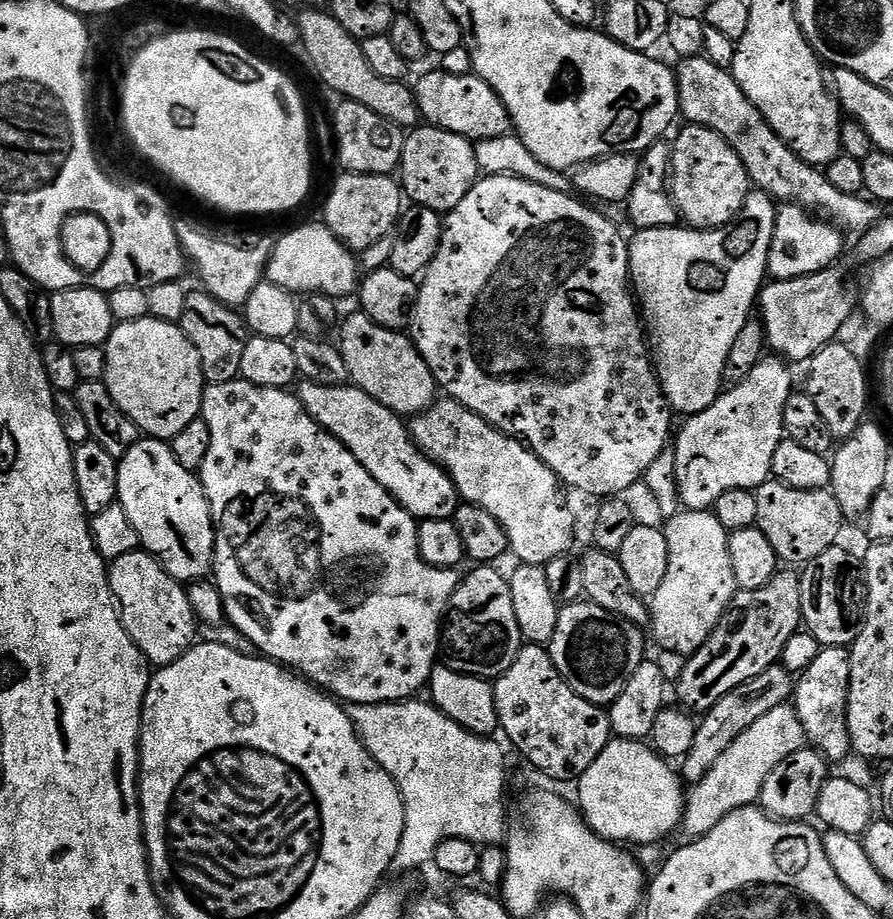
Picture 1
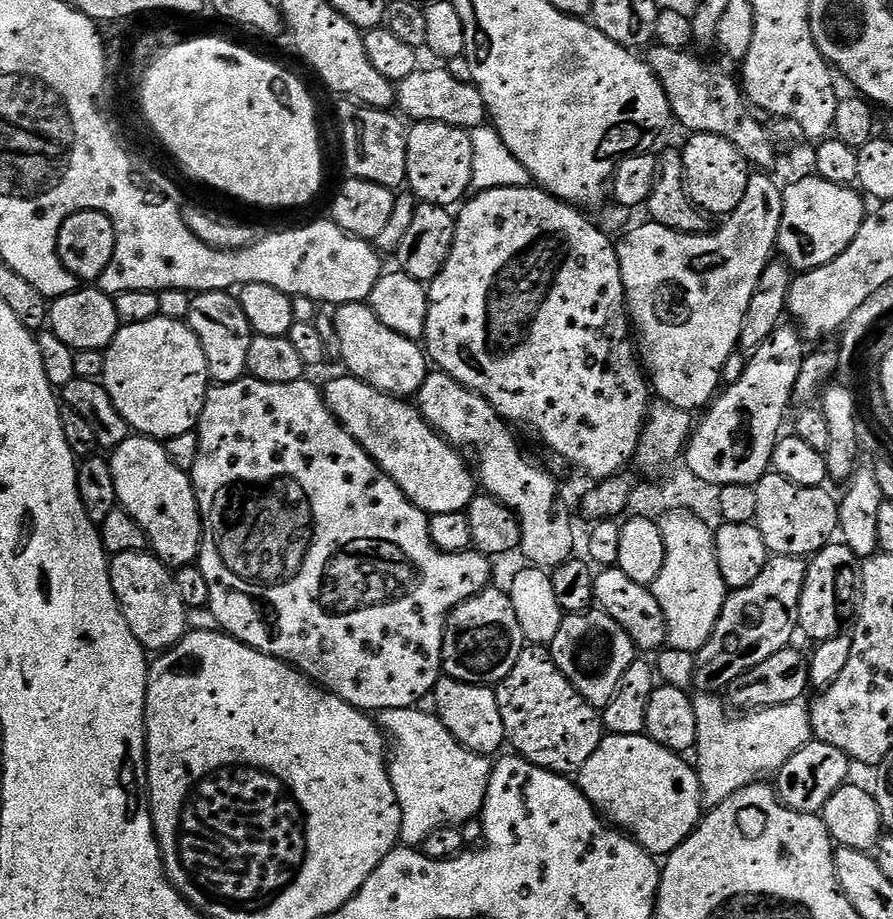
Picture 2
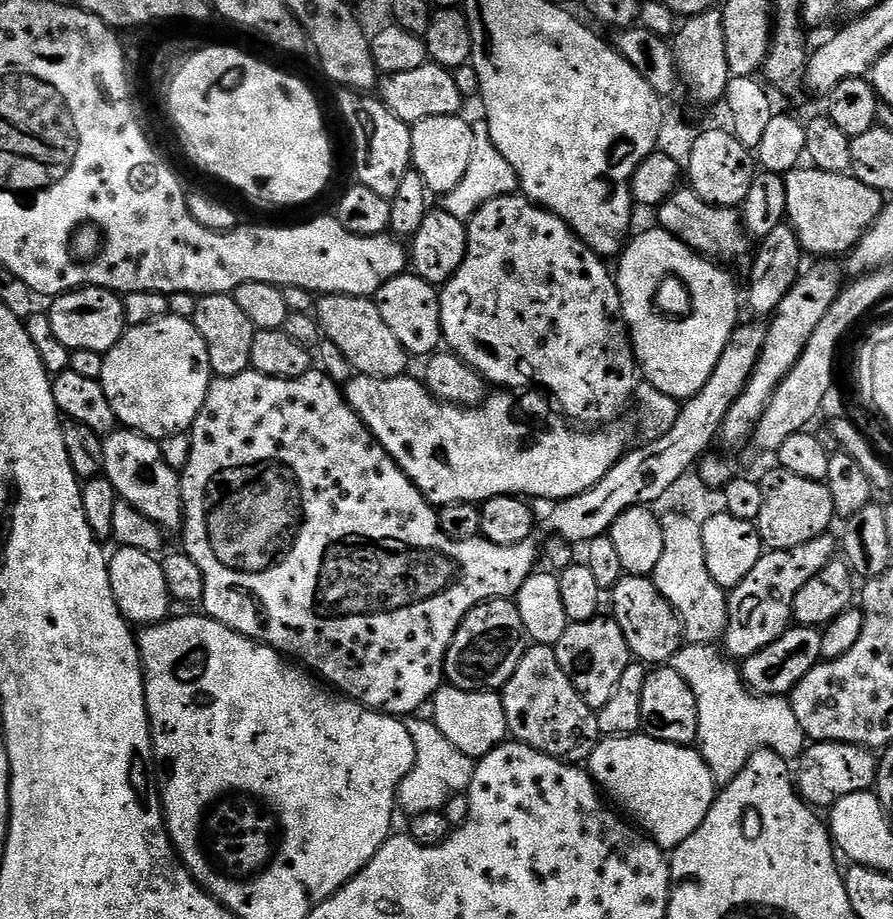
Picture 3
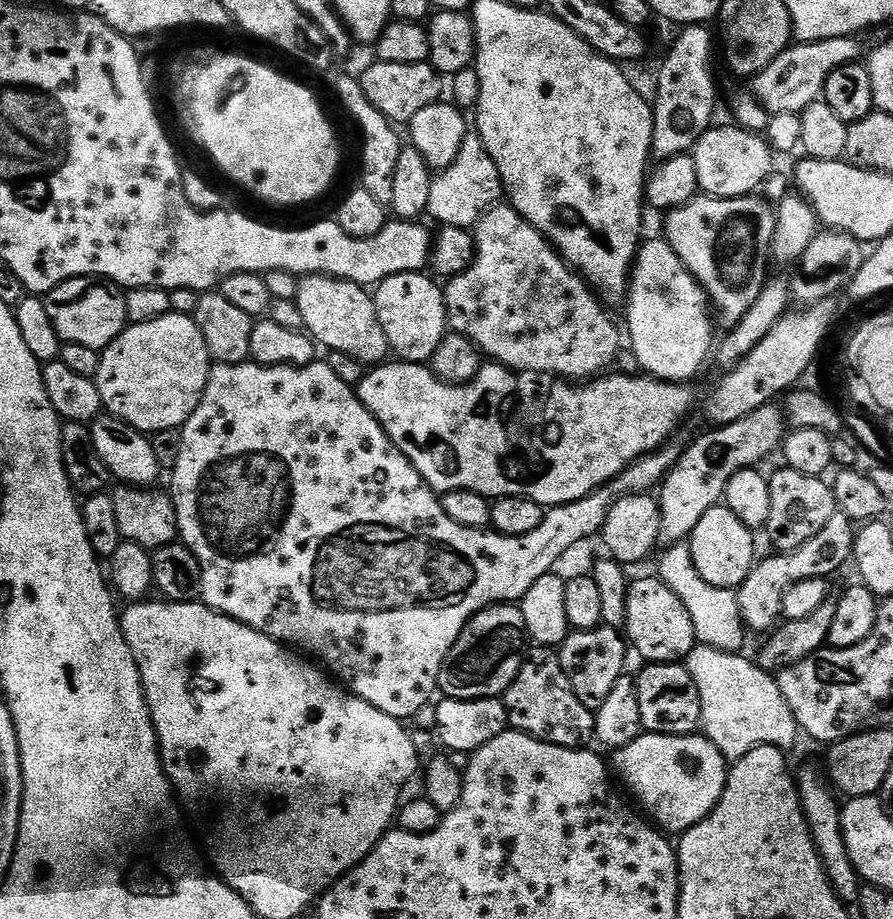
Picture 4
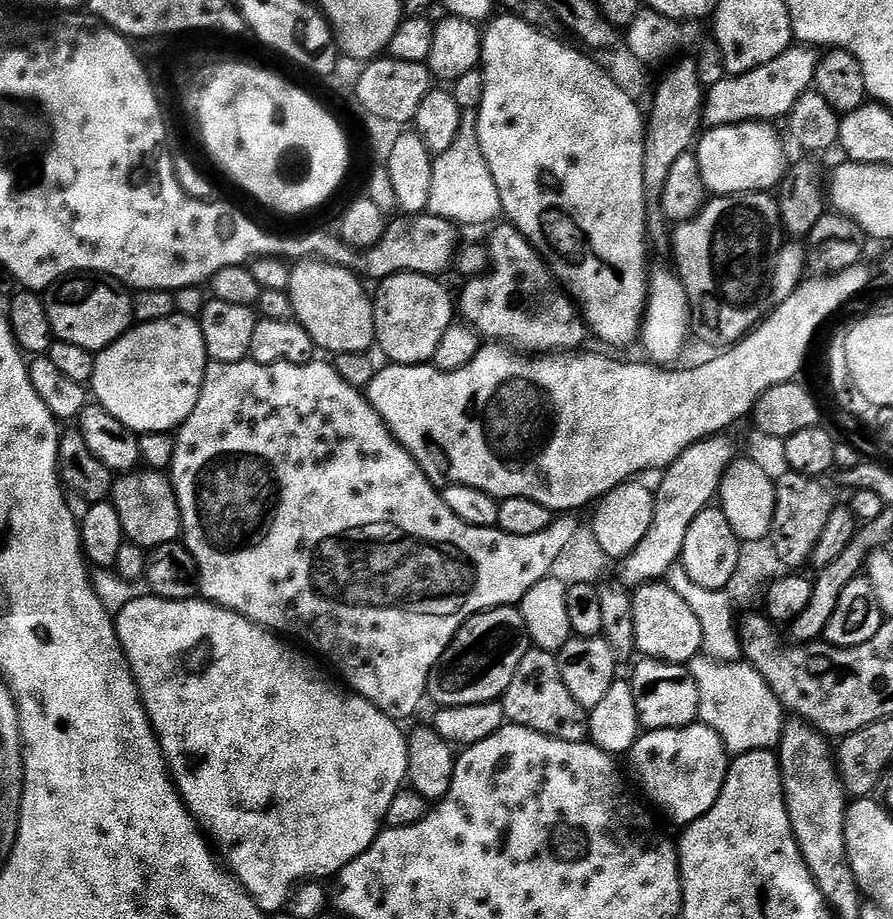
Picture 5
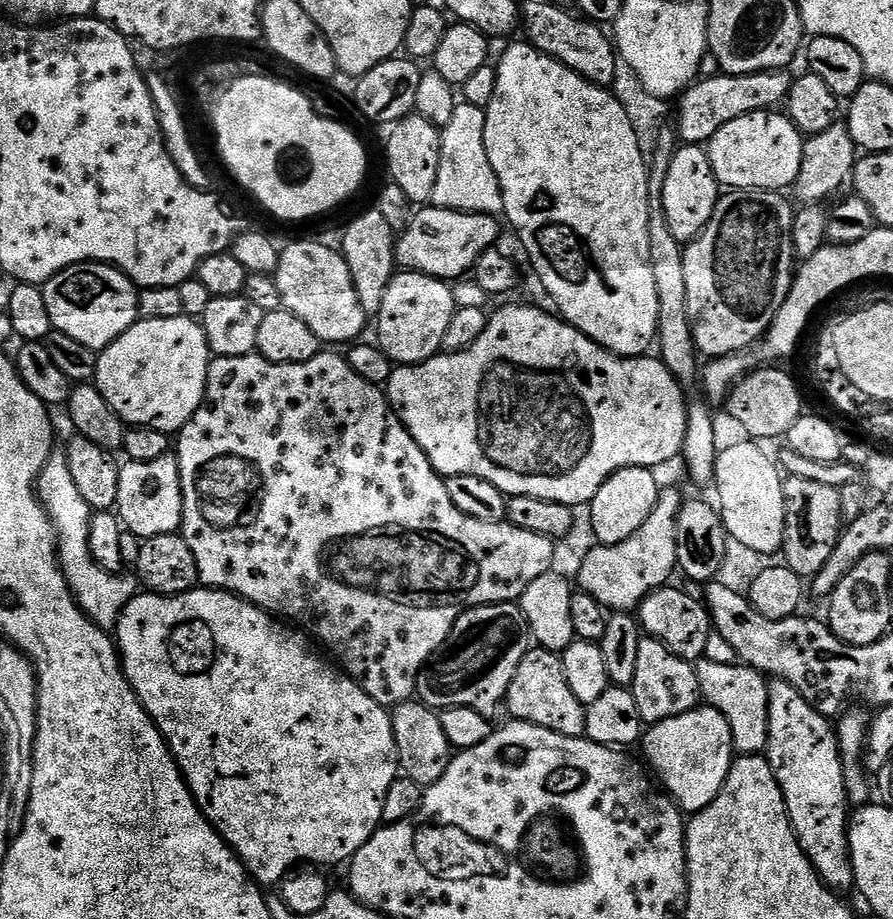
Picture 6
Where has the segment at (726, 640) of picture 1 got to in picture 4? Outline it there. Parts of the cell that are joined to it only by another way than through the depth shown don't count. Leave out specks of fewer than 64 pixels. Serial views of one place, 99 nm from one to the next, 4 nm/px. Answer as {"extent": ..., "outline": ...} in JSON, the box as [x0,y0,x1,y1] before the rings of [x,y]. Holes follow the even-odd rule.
{"extent":[736,511,854,634],"outline":[[[837,511],[830,522],[826,522],[823,532],[819,536],[810,538],[802,547],[795,548],[793,552],[787,554],[771,554],[752,565],[750,574],[742,581],[736,597],[740,613],[744,619],[745,629],[768,634],[777,627],[781,619],[780,611],[782,610],[782,598],[784,591],[790,586],[794,586],[803,580],[810,578],[832,578],[832,575],[843,566],[844,560],[840,556],[820,556],[827,548],[844,548],[851,549],[854,543],[854,524],[843,512]]]}

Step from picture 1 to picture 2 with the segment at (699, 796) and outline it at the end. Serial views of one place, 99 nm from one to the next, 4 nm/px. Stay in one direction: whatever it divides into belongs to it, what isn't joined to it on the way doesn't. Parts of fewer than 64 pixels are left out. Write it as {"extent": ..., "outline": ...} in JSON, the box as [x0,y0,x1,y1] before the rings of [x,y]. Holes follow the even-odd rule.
{"extent":[692,694,814,809],"outline":[[[716,694],[697,695],[693,699],[692,705],[696,715],[694,752],[695,755],[700,755],[697,760],[694,760],[694,767],[700,779],[700,799],[709,809],[726,802],[734,794],[738,794],[738,790],[767,777],[764,776],[767,772],[768,775],[776,773],[783,764],[790,762],[790,758],[794,758],[794,754],[798,754],[798,750],[802,750],[802,746],[806,746],[814,738],[808,713],[809,705],[804,700],[795,700],[773,708],[757,708],[754,712],[732,714],[736,716],[728,716],[729,709],[726,707],[725,701]]]}

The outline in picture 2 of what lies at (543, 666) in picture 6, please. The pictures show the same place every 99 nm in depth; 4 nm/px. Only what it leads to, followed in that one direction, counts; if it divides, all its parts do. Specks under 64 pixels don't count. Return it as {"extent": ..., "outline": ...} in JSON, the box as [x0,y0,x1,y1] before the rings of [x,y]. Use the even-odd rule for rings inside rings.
{"extent":[495,644,605,777],"outline":[[[528,644],[518,654],[518,662],[514,662],[514,670],[506,674],[501,684],[495,685],[498,698],[498,710],[502,710],[502,726],[504,739],[510,745],[511,751],[517,756],[524,757],[534,766],[556,772],[560,776],[575,777],[586,766],[590,754],[598,750],[598,746],[605,738],[604,721],[601,713],[578,690],[574,690],[572,683],[558,670],[551,651],[543,644]]]}

